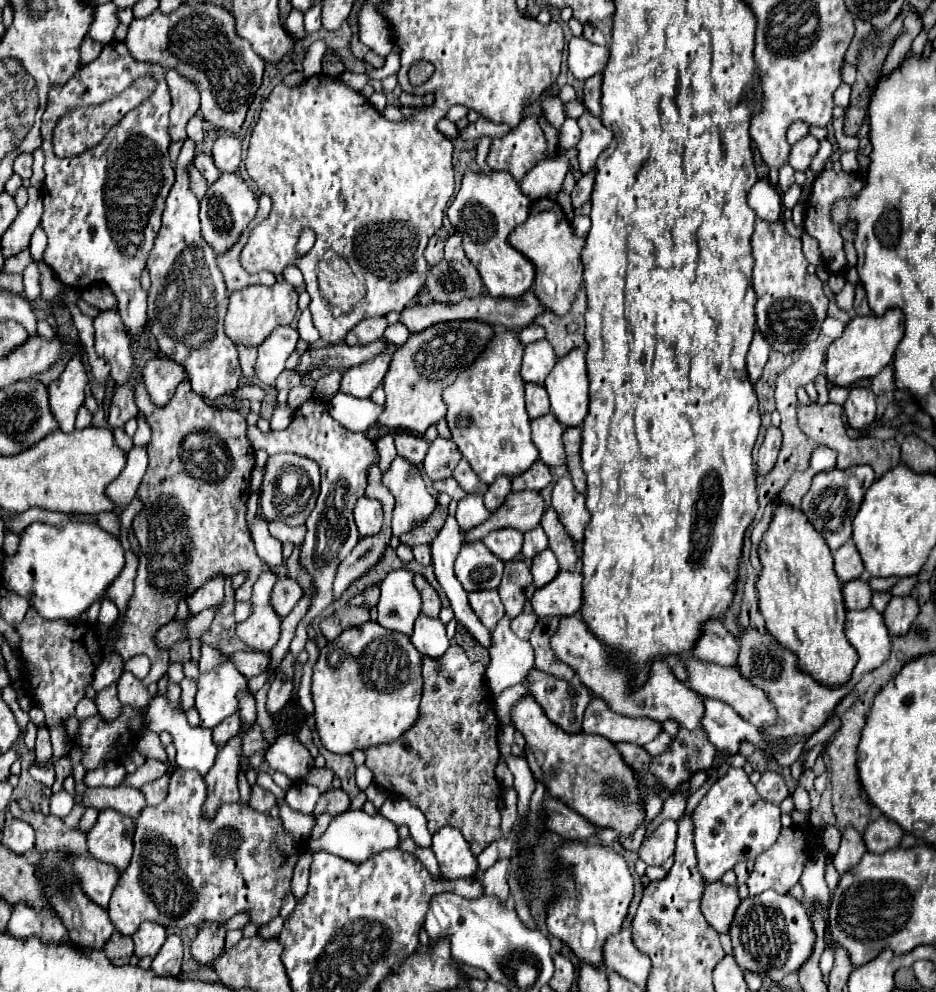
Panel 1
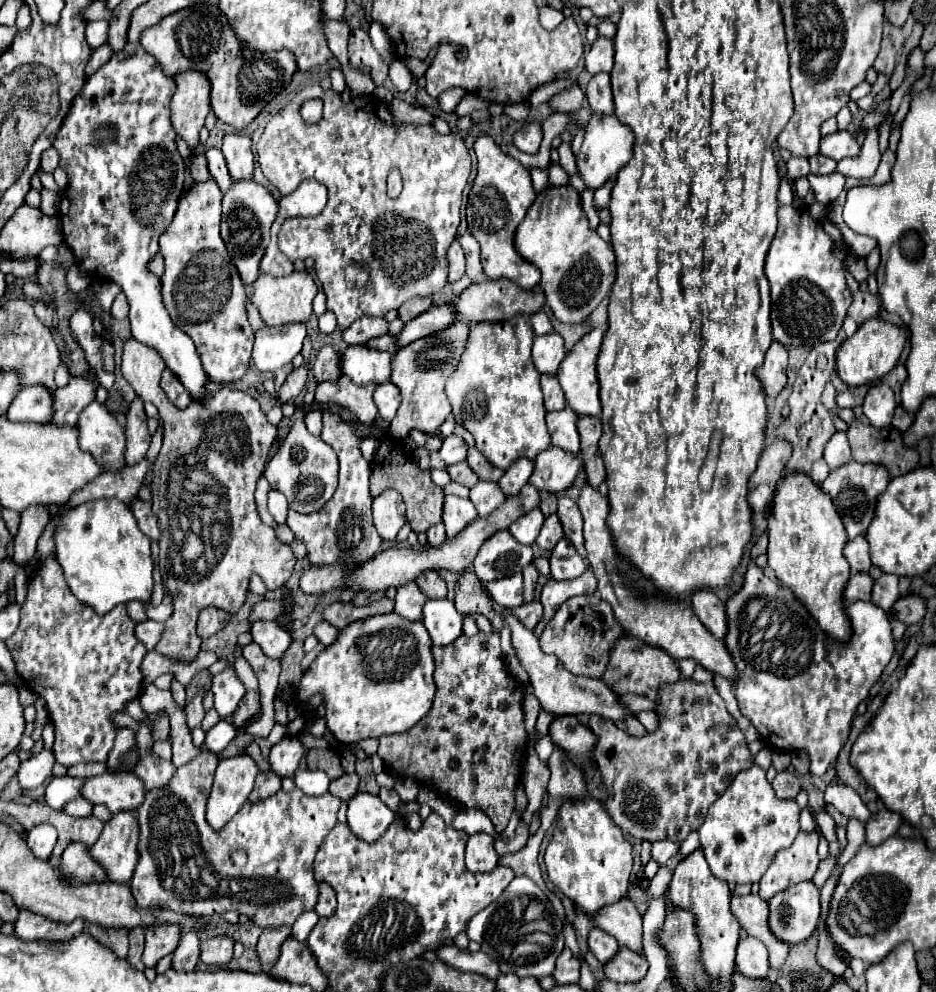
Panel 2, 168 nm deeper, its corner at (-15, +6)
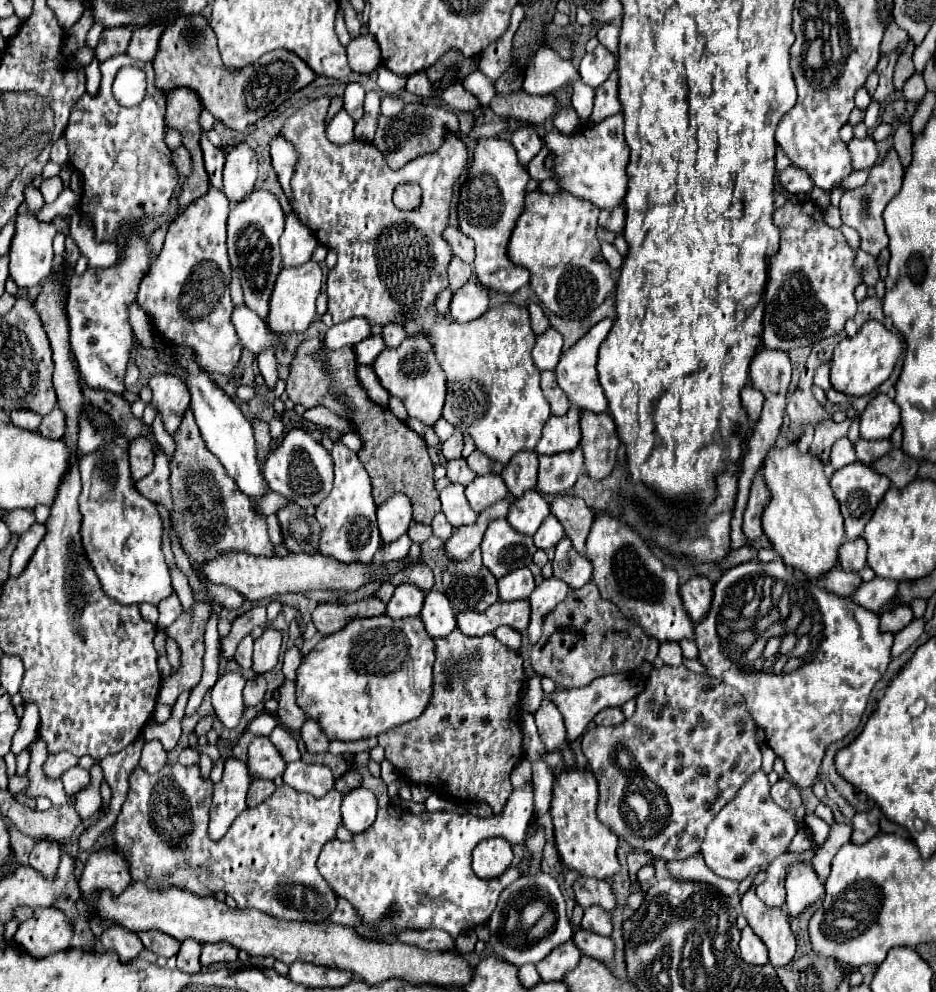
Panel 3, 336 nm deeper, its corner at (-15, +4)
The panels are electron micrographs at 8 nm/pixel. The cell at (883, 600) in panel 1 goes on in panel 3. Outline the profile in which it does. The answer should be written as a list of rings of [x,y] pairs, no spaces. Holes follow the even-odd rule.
[[[873,578],[871,582],[863,582],[857,590],[853,600],[871,610],[871,612],[883,612],[885,608],[891,606],[891,600],[897,594],[897,582],[895,580],[887,580],[887,578]]]

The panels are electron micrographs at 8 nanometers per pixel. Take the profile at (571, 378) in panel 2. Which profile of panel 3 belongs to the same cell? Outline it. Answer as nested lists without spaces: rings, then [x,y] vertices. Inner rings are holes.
[[[605,318],[599,324],[595,324],[591,328],[591,332],[587,332],[587,336],[583,336],[583,340],[579,340],[579,344],[575,344],[575,348],[567,350],[557,368],[555,368],[555,376],[557,376],[557,384],[561,386],[561,390],[567,394],[569,402],[573,402],[579,410],[589,410],[589,412],[605,412],[607,410],[607,398],[603,396],[603,390],[599,388],[599,380],[597,380],[597,350],[601,346],[601,342],[605,340],[607,332],[611,330],[613,320]]]

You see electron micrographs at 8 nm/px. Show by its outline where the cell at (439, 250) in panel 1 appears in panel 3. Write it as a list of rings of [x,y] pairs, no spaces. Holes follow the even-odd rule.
[[[453,258],[449,264],[449,290],[457,292],[473,274],[473,268],[459,258]]]

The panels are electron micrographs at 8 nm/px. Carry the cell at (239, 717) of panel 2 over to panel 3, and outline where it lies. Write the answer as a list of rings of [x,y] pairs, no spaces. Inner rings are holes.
[[[255,676],[251,680],[247,680],[245,684],[245,690],[243,690],[243,702],[245,706],[257,706],[259,702],[263,702],[263,696],[265,696],[265,690],[267,690],[267,682],[263,676]]]

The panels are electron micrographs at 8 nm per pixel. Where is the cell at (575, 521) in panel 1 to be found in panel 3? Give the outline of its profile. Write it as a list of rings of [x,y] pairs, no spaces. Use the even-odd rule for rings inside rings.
[[[599,512],[587,536],[585,556],[593,562],[593,582],[601,596],[613,602],[625,618],[639,624],[651,638],[659,642],[695,640],[695,622],[683,608],[679,596],[679,578],[675,570],[667,570],[649,546],[627,524],[621,524],[609,512]]]

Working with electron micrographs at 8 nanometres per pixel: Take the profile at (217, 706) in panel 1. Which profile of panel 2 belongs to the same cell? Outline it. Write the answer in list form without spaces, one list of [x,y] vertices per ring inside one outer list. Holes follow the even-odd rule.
[[[231,668],[213,676],[211,690],[215,694],[215,710],[219,712],[221,718],[233,714],[245,694],[243,682],[237,678],[235,670],[231,670]]]

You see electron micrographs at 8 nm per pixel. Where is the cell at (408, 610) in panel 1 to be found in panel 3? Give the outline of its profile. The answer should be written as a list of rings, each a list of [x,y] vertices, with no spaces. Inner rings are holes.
[[[399,584],[391,602],[387,604],[387,616],[391,618],[407,618],[407,616],[419,616],[423,608],[425,594],[419,592],[413,584]]]

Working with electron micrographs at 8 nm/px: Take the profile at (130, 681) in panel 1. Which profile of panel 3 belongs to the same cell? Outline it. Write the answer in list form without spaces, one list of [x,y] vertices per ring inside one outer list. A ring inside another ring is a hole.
[[[149,740],[145,742],[143,746],[143,752],[141,752],[141,760],[139,760],[139,766],[149,772],[149,774],[155,774],[159,772],[163,766],[169,764],[169,758],[167,758],[167,752],[163,750],[161,742],[159,740]]]

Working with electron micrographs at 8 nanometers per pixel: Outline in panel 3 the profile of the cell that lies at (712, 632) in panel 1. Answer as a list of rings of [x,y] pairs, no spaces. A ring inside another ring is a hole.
[[[695,576],[681,586],[681,596],[683,596],[683,606],[687,608],[687,614],[691,616],[691,620],[699,624],[711,610],[713,584],[707,578]]]

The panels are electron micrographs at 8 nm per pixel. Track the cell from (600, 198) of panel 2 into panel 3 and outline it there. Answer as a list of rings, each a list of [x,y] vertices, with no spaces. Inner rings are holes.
[[[617,206],[617,208],[609,210],[609,212],[603,210],[599,214],[599,226],[607,228],[607,230],[613,230],[615,234],[621,234],[623,232],[623,216],[625,216],[623,206]]]

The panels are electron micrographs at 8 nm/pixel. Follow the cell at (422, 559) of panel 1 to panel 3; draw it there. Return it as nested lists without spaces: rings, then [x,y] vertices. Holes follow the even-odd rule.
[[[443,512],[435,514],[435,518],[431,522],[431,528],[433,528],[433,534],[437,538],[441,538],[441,540],[447,540],[447,536],[451,536],[451,532],[453,532],[453,526],[447,522],[447,518],[443,516]]]

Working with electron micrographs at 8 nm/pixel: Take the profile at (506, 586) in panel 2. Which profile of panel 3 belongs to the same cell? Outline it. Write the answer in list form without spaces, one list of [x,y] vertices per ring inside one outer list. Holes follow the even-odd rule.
[[[521,568],[515,572],[509,572],[507,576],[499,578],[499,598],[505,602],[513,600],[525,600],[531,596],[535,584],[533,584],[533,574],[529,568]]]

